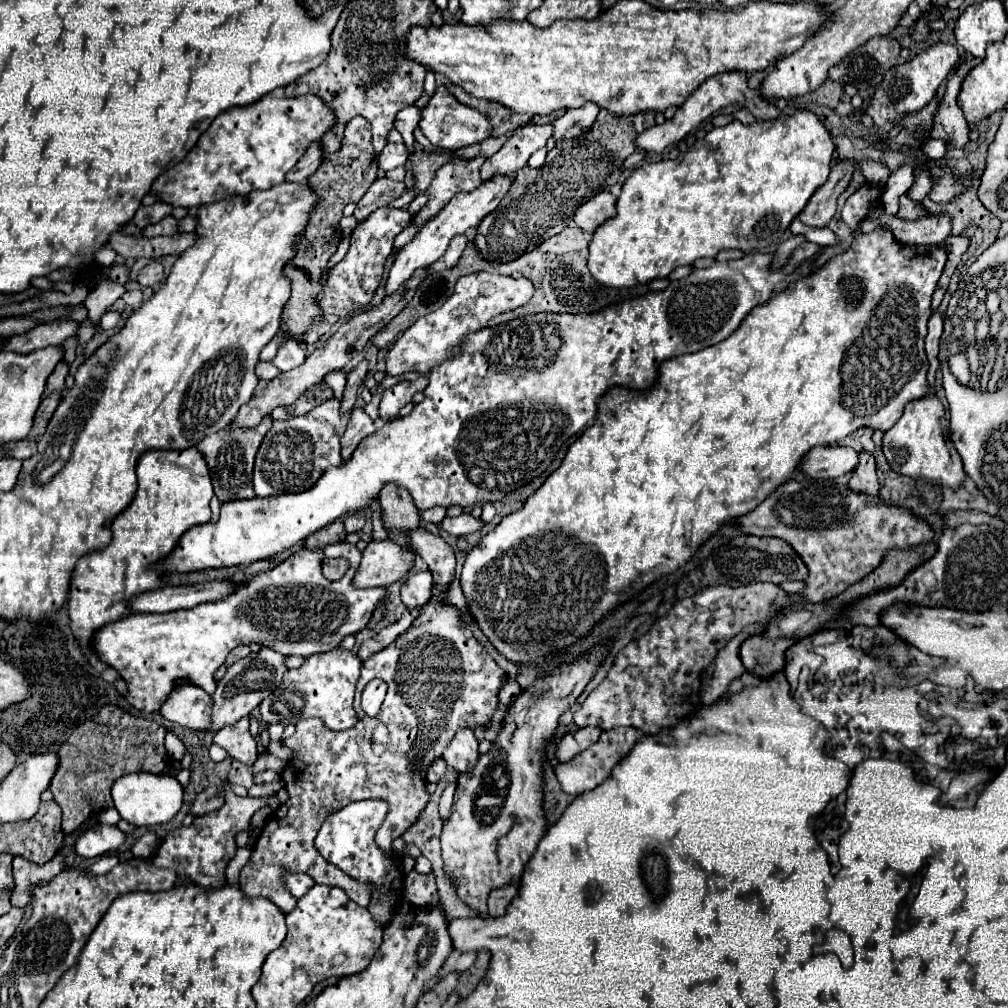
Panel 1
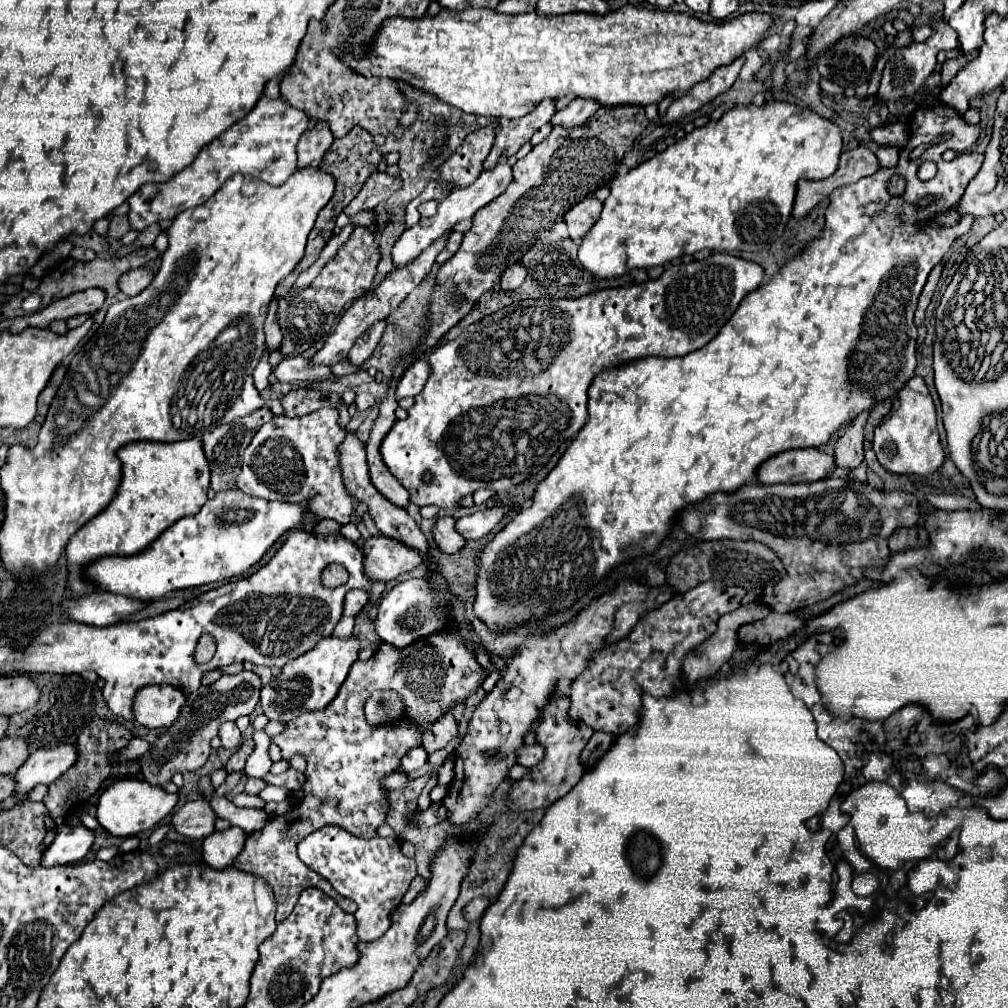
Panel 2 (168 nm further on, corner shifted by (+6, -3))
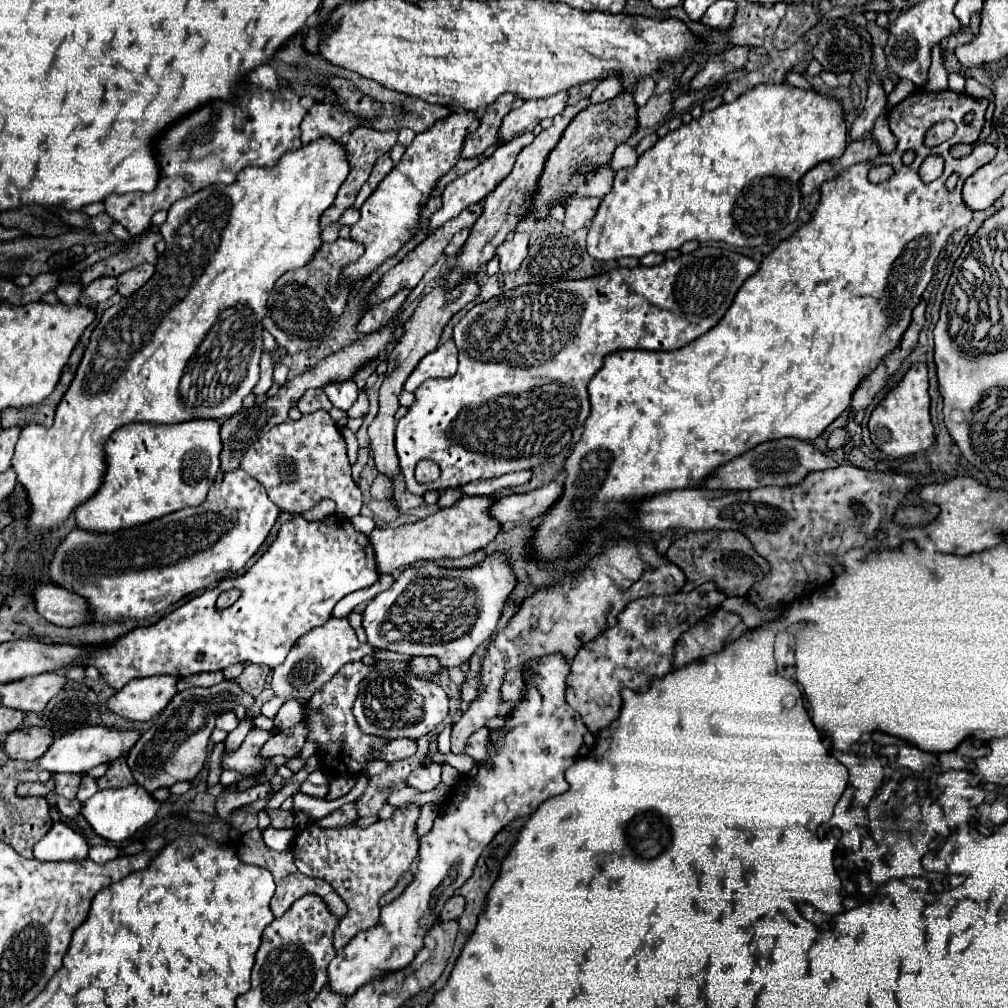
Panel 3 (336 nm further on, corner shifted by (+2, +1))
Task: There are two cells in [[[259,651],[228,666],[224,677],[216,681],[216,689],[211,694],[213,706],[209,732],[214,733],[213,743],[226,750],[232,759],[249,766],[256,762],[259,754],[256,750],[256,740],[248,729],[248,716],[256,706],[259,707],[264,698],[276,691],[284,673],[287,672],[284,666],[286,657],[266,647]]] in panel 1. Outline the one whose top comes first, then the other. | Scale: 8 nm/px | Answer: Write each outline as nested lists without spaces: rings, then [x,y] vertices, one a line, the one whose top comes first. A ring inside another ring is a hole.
[[[262,647],[259,651],[228,666],[224,677],[216,681],[216,689],[211,694],[213,706],[209,732],[215,734],[221,728],[228,727],[241,718],[248,717],[256,706],[259,707],[264,698],[276,691],[284,673],[287,672],[284,666],[286,657],[266,647]]]
[[[248,717],[241,718],[235,724],[221,728],[213,735],[213,743],[221,746],[229,757],[240,761],[242,765],[252,766],[258,759],[257,743],[249,732]]]

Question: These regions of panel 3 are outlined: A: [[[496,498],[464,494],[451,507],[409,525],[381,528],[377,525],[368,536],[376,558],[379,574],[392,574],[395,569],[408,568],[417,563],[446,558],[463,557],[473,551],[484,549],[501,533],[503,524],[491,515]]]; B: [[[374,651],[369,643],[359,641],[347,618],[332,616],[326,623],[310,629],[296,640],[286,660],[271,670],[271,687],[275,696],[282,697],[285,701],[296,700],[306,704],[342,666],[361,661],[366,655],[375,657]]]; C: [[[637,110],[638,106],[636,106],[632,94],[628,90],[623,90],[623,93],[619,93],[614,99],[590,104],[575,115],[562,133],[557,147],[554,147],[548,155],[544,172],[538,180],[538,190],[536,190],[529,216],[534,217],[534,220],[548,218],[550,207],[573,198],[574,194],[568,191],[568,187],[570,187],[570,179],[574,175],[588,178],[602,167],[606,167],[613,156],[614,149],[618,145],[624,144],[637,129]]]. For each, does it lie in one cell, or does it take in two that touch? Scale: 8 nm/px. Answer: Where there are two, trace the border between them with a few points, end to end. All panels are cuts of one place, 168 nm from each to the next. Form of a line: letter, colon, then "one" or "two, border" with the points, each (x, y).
A: one
B: one
C: one

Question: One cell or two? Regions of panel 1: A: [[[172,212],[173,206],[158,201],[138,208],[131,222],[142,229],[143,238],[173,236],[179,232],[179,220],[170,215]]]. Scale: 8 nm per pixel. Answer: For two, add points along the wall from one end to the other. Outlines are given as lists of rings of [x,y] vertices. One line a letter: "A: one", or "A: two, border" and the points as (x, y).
A: two, border (169, 215), (155, 222), (142, 229)

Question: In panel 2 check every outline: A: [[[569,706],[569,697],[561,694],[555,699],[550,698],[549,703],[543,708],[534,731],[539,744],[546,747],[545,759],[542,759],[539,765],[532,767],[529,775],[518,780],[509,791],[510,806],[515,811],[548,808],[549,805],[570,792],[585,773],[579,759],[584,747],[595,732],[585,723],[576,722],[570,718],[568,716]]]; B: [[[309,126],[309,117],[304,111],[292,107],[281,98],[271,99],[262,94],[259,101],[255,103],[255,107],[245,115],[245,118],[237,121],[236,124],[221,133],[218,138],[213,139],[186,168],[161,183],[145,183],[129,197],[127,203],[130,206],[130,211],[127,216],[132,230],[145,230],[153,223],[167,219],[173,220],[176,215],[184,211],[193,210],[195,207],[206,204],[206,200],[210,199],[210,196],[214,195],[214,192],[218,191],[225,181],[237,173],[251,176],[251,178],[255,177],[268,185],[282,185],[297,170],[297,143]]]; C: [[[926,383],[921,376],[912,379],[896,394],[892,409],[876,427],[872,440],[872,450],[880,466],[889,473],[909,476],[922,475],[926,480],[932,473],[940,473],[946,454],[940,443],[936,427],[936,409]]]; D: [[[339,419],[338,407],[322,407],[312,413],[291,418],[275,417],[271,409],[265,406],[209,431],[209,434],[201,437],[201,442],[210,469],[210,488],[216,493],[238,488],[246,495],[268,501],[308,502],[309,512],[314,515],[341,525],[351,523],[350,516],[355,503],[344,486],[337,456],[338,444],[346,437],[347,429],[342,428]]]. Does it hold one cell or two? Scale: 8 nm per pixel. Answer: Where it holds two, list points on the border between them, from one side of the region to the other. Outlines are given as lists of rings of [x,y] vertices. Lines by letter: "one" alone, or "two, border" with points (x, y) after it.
A: one
B: one
C: one
D: two, border (273, 416), (258, 429), (242, 451), (241, 466), (236, 479), (237, 487)

